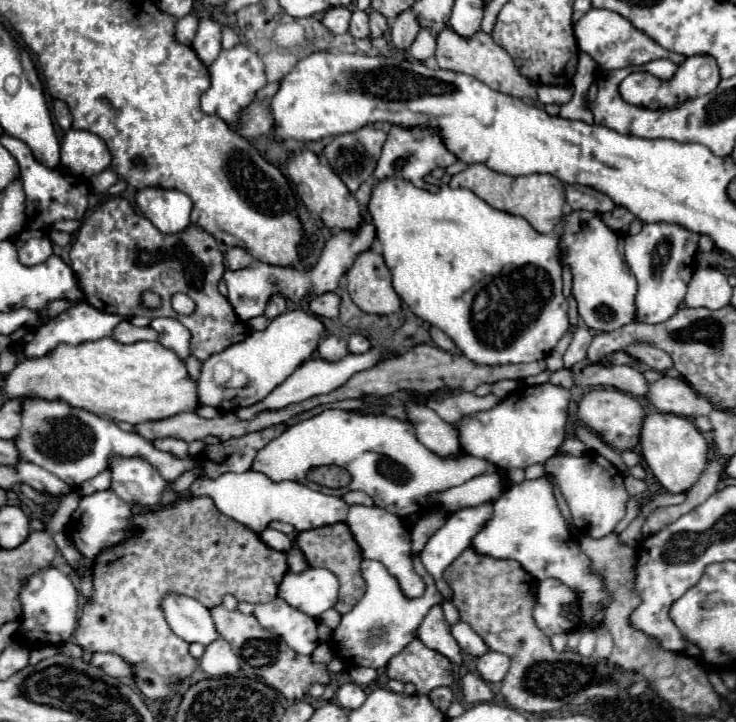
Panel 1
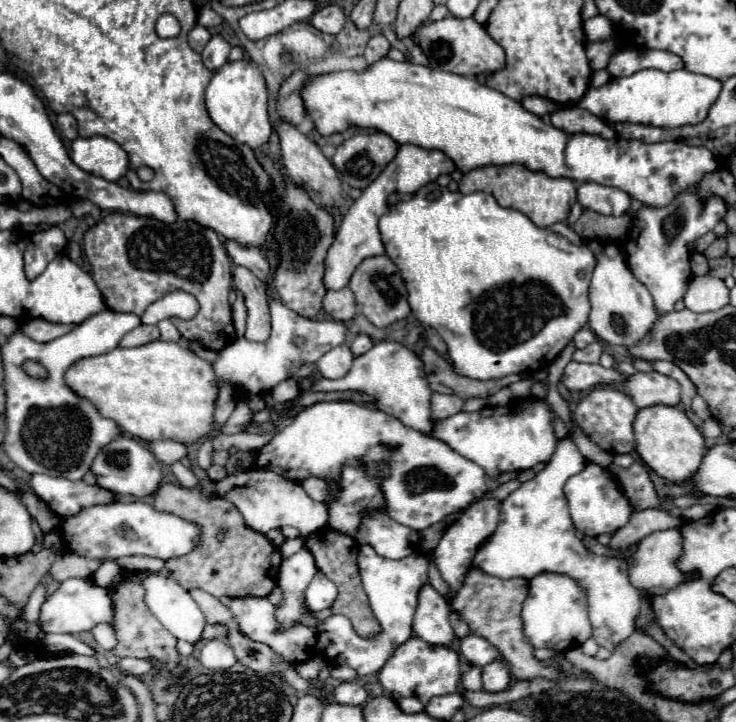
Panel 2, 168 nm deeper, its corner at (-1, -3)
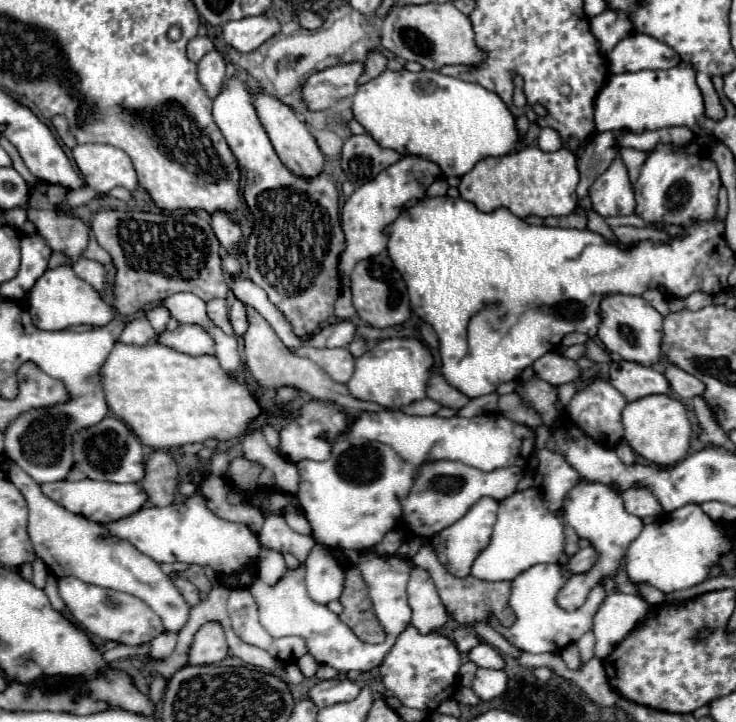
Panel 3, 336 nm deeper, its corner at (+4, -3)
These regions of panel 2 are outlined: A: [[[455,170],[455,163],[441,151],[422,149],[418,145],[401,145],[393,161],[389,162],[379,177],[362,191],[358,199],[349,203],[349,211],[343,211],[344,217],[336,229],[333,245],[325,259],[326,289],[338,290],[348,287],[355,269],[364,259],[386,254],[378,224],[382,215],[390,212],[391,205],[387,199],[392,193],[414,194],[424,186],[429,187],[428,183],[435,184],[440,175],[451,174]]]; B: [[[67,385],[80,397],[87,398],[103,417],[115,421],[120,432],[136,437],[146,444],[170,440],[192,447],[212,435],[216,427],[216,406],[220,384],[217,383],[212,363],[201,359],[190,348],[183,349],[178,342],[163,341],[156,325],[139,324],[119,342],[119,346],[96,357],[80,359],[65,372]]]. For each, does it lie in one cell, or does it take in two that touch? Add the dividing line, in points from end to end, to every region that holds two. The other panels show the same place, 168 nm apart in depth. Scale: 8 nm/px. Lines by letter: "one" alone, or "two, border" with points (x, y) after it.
A: one
B: two, border (159, 338), (132, 347), (119, 346)

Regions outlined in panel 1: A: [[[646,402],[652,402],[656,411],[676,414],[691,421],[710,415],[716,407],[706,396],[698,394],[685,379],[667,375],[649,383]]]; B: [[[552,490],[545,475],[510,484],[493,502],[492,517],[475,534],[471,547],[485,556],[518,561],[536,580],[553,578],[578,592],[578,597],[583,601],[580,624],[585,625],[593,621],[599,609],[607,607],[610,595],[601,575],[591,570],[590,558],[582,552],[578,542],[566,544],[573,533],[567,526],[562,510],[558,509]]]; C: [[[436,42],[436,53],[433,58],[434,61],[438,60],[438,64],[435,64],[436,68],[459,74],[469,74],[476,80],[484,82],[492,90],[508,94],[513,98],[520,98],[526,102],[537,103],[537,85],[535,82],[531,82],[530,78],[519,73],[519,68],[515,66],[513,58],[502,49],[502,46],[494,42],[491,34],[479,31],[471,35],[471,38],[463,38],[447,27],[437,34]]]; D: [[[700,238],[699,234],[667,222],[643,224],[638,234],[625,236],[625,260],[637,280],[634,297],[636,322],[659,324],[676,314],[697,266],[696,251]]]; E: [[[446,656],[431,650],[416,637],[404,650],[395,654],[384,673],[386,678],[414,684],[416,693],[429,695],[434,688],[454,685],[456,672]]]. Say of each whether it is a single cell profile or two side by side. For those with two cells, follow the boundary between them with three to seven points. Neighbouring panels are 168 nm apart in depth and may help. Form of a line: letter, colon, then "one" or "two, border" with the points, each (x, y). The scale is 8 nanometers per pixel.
A: one
B: one
C: one
D: one
E: one

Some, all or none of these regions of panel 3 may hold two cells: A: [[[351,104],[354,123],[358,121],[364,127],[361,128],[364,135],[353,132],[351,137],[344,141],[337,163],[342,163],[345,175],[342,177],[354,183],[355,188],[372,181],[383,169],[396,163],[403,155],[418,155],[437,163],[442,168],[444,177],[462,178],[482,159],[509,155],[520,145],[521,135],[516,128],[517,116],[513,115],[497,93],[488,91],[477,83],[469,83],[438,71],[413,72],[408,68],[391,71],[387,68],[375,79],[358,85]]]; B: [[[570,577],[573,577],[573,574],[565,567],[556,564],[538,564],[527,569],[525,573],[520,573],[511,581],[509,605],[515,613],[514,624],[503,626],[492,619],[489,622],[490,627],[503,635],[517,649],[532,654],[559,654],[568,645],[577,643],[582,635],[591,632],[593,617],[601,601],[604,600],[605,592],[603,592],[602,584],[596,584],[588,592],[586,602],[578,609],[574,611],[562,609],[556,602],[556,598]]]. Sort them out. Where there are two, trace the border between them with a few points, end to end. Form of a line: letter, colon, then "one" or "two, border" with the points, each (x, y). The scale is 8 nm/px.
A: two, border (362, 131), (366, 131), (382, 146), (392, 148), (401, 155)
B: one

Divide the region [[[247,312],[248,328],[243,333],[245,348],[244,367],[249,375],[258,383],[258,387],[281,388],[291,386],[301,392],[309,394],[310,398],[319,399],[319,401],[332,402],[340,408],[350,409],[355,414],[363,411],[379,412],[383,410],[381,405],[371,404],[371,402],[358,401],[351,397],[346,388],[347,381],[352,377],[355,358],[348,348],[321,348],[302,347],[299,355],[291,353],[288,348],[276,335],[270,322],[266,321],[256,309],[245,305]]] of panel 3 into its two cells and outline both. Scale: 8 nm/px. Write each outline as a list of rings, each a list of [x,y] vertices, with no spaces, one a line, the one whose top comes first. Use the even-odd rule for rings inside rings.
[[[245,305],[245,309],[249,324],[243,333],[245,344],[242,352],[245,356],[244,367],[249,372],[249,375],[254,378],[254,381],[258,383],[258,387],[281,388],[291,386],[298,389],[300,393],[305,392],[309,394],[310,398],[335,403],[336,406],[343,408],[343,410],[350,409],[355,414],[363,411],[379,412],[383,410],[381,405],[355,400],[348,392],[346,384],[331,380],[331,377],[327,376],[327,373],[323,372],[319,365],[316,365],[311,359],[288,351],[288,348],[282,344],[274,329],[272,329],[270,322],[266,321],[250,305]]]
[[[305,346],[296,353],[300,353],[301,357],[307,357],[314,361],[323,372],[327,373],[327,376],[331,377],[331,380],[338,383],[346,384],[353,375],[355,358],[348,348],[315,349]]]

